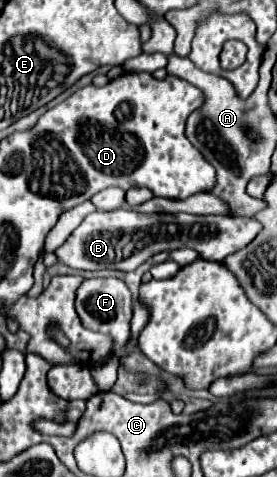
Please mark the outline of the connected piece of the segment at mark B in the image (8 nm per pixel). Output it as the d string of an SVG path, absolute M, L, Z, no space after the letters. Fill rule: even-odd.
M131 209L93 211L55 251L57 259L73 269L121 269L135 271L159 251L191 247L207 261L223 261L227 255L247 247L261 231L261 223L249 217L231 215L189 215L189 213L137 213Z

